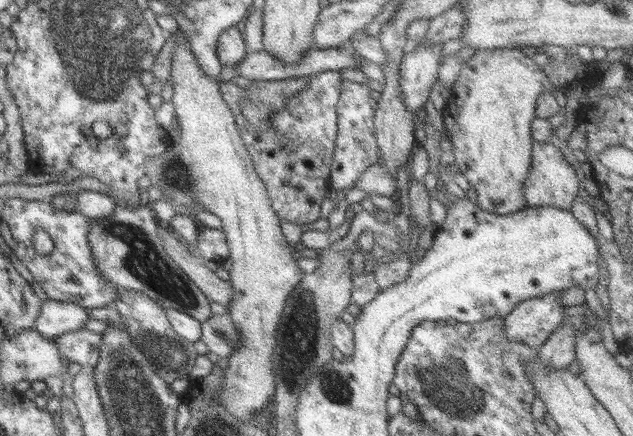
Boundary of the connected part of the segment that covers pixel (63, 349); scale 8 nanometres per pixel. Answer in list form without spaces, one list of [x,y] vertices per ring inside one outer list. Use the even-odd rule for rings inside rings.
[[[84,328],[63,333],[52,342],[59,357],[67,359],[68,362],[75,362],[79,366],[89,366],[89,368],[97,363],[97,346],[100,343],[100,334]]]

